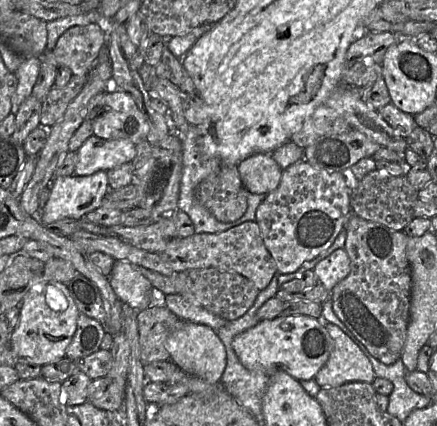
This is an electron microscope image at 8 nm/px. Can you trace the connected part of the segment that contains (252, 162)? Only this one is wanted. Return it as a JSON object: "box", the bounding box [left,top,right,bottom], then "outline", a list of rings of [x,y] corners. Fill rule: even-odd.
{"box":[237,153,282,194],"outline":[[[255,153],[237,165],[245,188],[253,194],[268,194],[277,188],[282,169],[269,153]]]}

